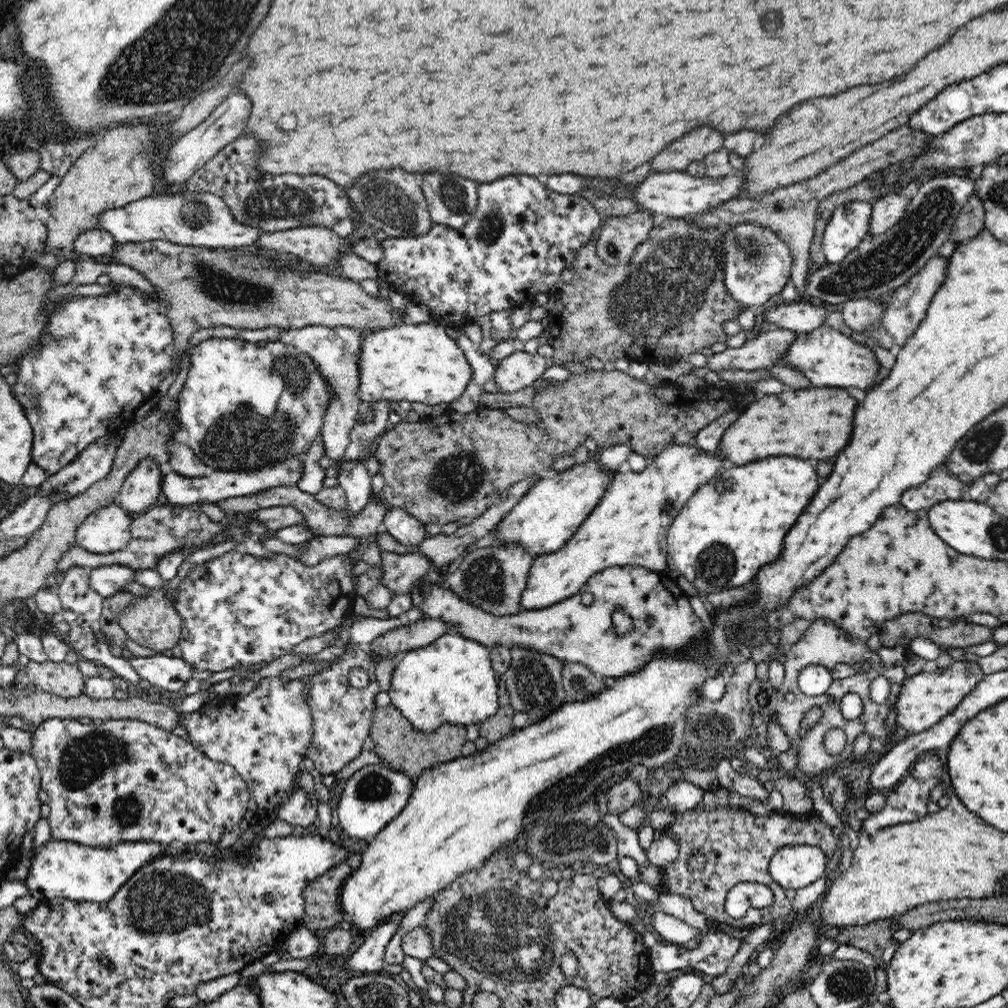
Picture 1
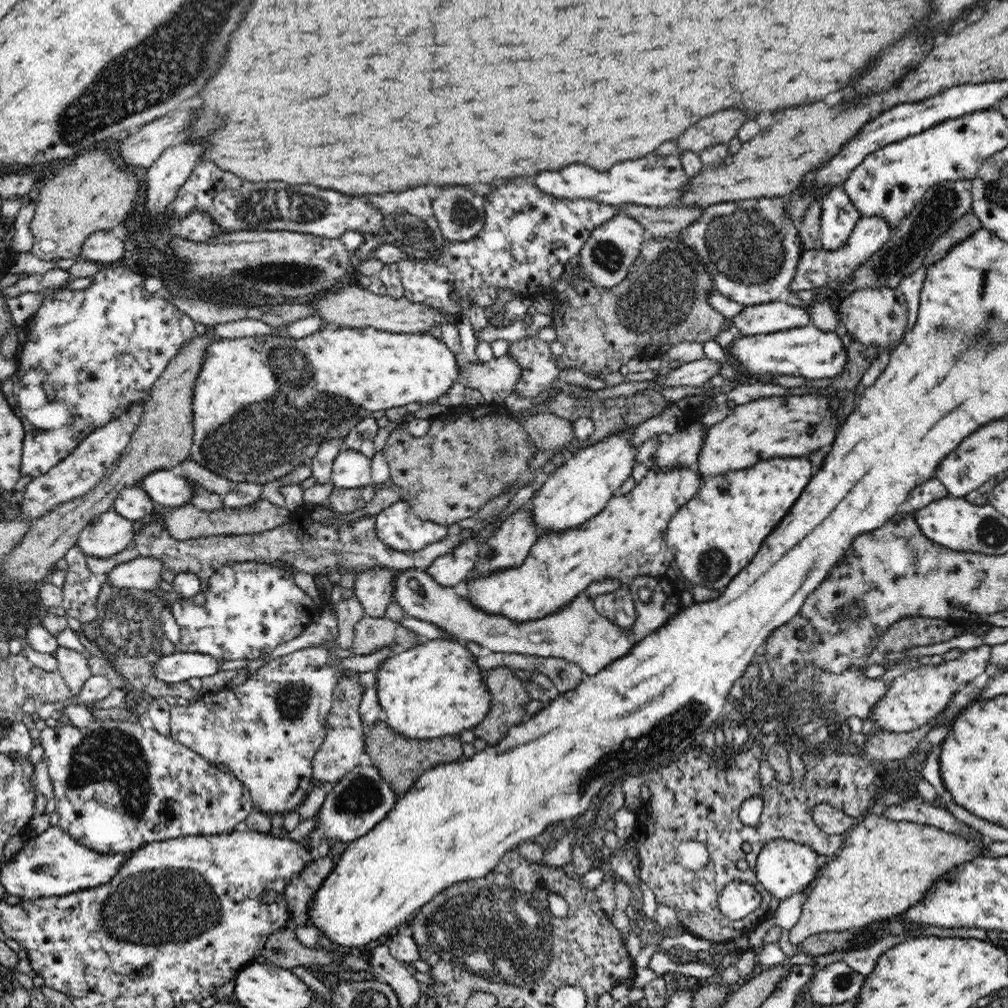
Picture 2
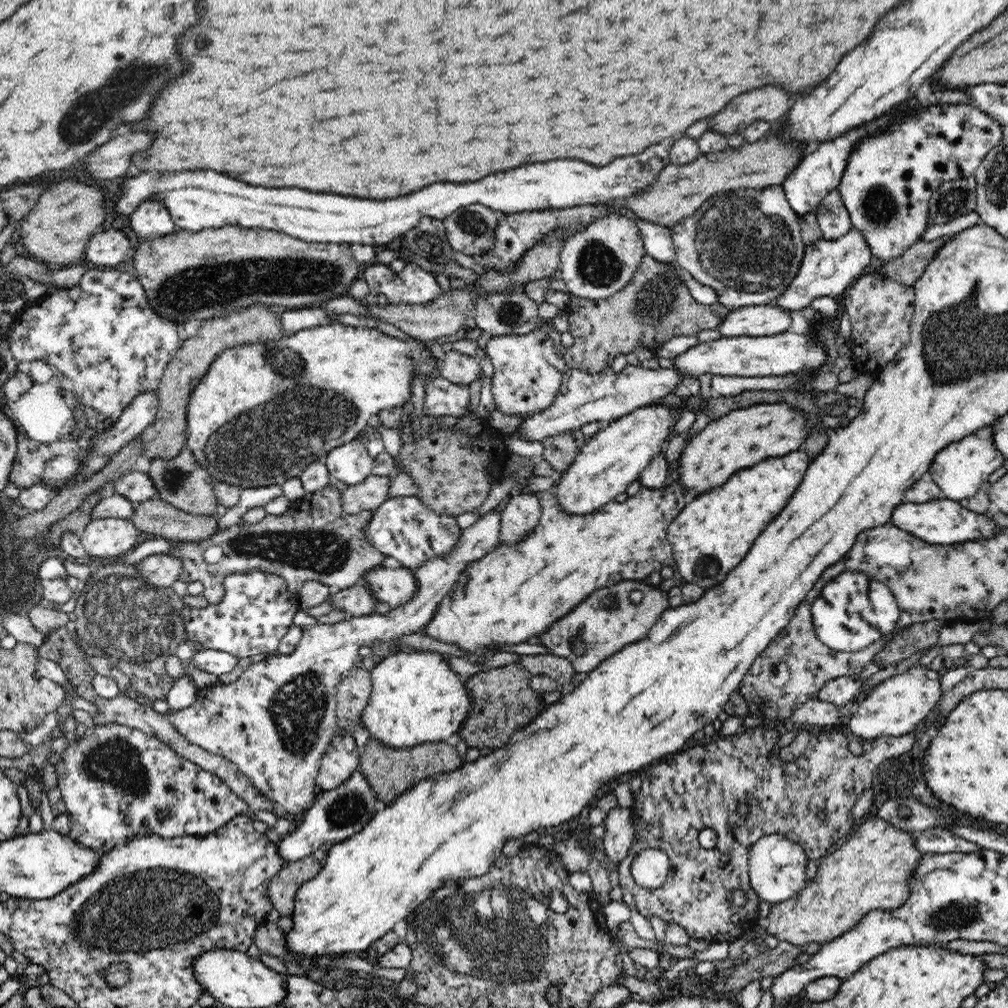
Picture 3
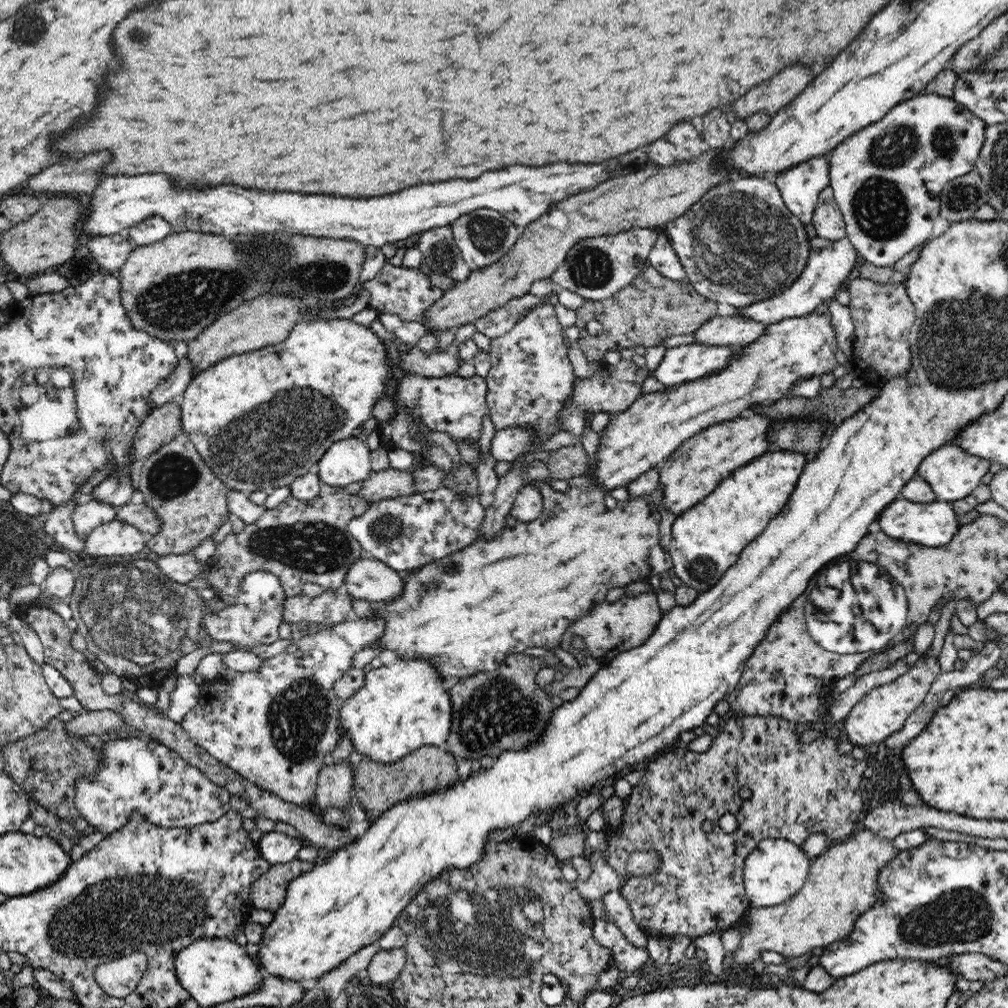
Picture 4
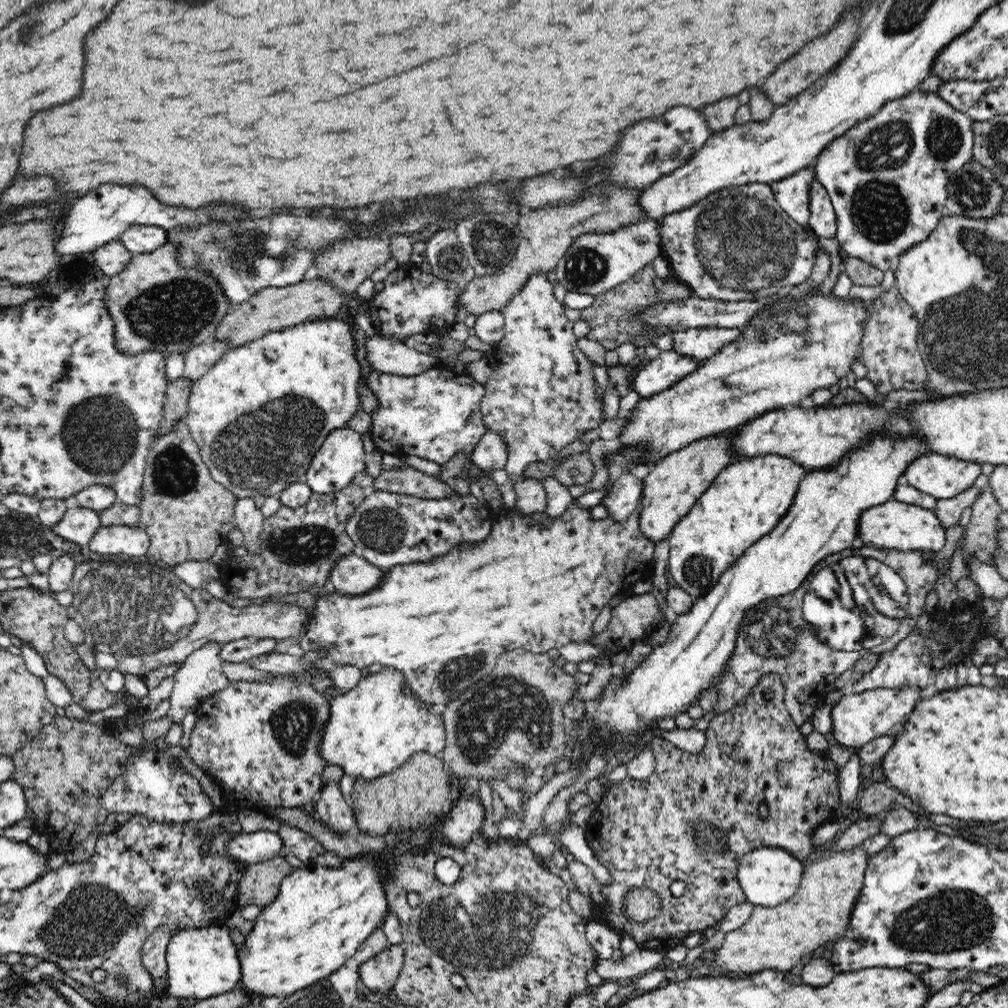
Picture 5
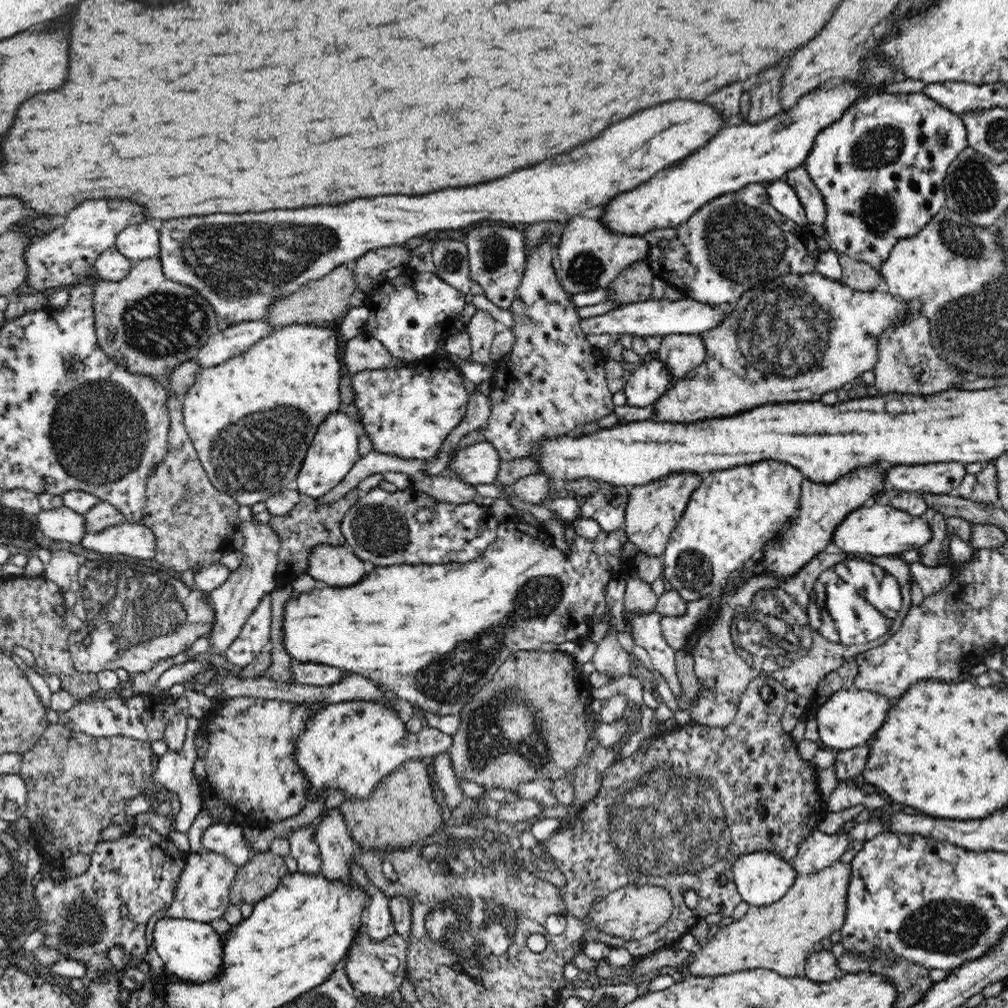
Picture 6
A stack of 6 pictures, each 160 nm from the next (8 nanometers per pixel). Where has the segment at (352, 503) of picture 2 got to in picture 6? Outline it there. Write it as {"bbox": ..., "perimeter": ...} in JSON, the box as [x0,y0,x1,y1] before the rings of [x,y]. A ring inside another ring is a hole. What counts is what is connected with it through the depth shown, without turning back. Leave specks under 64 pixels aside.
{"bbox":[412,474,478,504],"perimeter":[[[449,474],[430,475],[424,478],[413,478],[412,485],[439,501],[452,504],[464,504],[474,502],[478,491],[474,486],[462,482],[460,479]]]}

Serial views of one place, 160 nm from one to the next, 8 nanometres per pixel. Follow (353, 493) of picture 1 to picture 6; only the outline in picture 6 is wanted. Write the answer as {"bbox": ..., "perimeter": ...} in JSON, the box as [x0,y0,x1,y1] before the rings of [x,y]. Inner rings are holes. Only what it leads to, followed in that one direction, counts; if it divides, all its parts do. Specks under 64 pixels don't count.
{"bbox":[296,410,364,499],"perimeter":[[[339,410],[330,412],[318,426],[310,448],[306,450],[306,457],[296,476],[297,491],[313,499],[330,492],[359,460],[358,437],[361,434],[364,434],[364,427],[360,422]]]}

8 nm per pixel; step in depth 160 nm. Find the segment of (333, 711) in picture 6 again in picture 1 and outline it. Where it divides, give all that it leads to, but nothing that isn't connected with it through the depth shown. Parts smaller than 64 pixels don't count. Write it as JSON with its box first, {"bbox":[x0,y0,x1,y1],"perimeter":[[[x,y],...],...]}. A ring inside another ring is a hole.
{"bbox":[386,632,499,734],"perimeter":[[[450,632],[439,636],[428,646],[408,650],[398,657],[389,690],[386,691],[391,705],[400,710],[402,716],[405,716],[415,730],[425,734],[436,732],[446,723],[465,727],[486,721],[496,714],[499,708],[499,684],[492,669],[489,649],[478,641]]]}

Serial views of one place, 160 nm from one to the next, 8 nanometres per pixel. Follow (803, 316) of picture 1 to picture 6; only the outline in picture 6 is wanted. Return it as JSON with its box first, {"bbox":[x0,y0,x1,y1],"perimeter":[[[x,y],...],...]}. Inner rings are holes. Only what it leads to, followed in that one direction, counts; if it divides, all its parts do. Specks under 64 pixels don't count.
{"bbox":[657,334,706,384],"perimeter":[[[673,334],[663,337],[657,355],[670,373],[670,384],[674,384],[704,362],[706,349],[698,335]]]}

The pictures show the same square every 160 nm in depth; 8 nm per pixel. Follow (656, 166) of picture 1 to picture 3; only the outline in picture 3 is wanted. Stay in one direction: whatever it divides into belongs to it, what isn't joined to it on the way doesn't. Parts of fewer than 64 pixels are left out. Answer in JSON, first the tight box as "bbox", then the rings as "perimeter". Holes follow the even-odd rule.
{"bbox":[708,86,792,135],"perimeter":[[[762,86],[762,88],[756,88],[752,92],[746,92],[742,96],[736,96],[722,112],[718,112],[712,118],[712,126],[708,126],[708,128],[714,128],[723,132],[725,135],[729,135],[734,134],[734,132],[743,133],[744,129],[756,120],[777,123],[788,110],[790,96],[792,94],[786,92],[782,86]]]}

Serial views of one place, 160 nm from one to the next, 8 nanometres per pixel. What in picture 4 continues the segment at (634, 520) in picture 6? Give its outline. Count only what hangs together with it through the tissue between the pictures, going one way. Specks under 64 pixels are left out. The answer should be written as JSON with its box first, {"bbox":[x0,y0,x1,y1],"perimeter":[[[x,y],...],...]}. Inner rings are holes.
{"bbox":[657,413,770,516],"perimeter":[[[749,413],[744,417],[709,426],[686,440],[662,463],[658,472],[657,488],[662,489],[660,507],[680,516],[705,499],[736,468],[749,464],[770,451],[766,442],[766,430],[770,422],[766,416]]]}

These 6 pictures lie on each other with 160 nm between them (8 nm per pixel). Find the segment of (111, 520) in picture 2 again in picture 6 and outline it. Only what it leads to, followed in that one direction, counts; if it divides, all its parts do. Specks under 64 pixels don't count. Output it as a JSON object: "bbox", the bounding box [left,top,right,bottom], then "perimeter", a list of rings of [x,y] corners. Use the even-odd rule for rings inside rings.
{"bbox":[80,522,156,560],"perimeter":[[[122,522],[97,533],[85,533],[80,543],[101,554],[125,554],[152,560],[156,556],[155,534],[140,522]]]}

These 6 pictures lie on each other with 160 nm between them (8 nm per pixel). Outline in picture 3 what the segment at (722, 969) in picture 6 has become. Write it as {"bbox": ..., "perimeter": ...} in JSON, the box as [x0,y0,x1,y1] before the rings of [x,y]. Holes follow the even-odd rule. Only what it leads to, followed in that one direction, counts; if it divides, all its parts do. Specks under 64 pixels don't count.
{"bbox":[764,817,923,947],"perimeter":[[[878,817],[868,818],[866,822],[854,828],[851,834],[839,843],[834,852],[828,853],[817,866],[816,875],[806,882],[806,886],[797,895],[771,905],[767,915],[768,927],[764,928],[764,932],[767,936],[776,937],[780,944],[788,942],[801,947],[816,942],[823,945],[854,928],[868,912],[900,908],[910,896],[908,882],[918,860],[923,856],[914,848],[915,835],[896,829],[892,824]]]}

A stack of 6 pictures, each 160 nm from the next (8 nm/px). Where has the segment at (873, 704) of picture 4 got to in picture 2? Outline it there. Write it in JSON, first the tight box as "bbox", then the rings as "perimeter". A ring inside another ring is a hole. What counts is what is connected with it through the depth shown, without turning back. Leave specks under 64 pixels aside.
{"bbox":[868,645,990,734],"perimeter":[[[982,645],[966,650],[960,658],[946,661],[939,666],[922,664],[919,668],[892,680],[889,690],[882,700],[870,710],[868,717],[874,721],[874,725],[880,731],[900,734],[919,730],[936,719],[936,716],[947,708],[958,690],[961,690],[967,683],[984,678],[985,668],[990,658],[990,647]]]}

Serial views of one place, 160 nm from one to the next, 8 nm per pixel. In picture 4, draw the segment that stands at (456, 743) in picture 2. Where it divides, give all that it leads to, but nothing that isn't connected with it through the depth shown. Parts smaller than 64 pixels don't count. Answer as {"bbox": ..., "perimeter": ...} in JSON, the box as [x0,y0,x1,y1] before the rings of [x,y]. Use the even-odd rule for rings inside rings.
{"bbox":[353,746,458,825],"perimeter":[[[425,746],[404,756],[398,762],[378,764],[368,757],[362,757],[353,774],[353,794],[358,797],[366,811],[366,818],[371,825],[384,811],[392,806],[416,797],[432,796],[446,792],[458,781],[456,758],[444,747]]]}

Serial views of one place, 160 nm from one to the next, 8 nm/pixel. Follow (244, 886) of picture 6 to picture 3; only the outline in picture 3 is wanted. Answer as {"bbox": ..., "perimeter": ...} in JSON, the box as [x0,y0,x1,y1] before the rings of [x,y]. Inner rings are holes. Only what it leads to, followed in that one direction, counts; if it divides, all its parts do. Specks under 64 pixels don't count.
{"bbox":[268,856,322,916],"perimeter":[[[307,856],[296,862],[287,862],[276,876],[270,878],[268,897],[270,897],[274,914],[284,916],[292,914],[296,890],[304,884],[304,881],[314,878],[320,872],[322,865],[322,862],[320,863],[312,856]]]}

